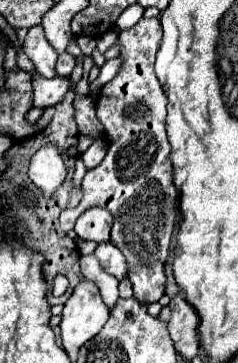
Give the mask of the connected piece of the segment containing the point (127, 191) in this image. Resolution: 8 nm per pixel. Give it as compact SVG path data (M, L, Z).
M145 17L135 27L119 33L117 43L121 45L123 67L113 81L101 87L97 97L97 117L107 131L107 155L99 167L85 173L83 201L75 209L65 209L59 217L61 229L69 233L83 211L91 207L111 211L111 243L125 255L131 269L129 281L133 285L133 297L145 307L159 301L165 293L163 263L177 217L177 189L171 181L171 147L165 133L167 99L153 69L161 37L163 29L159 19Z

